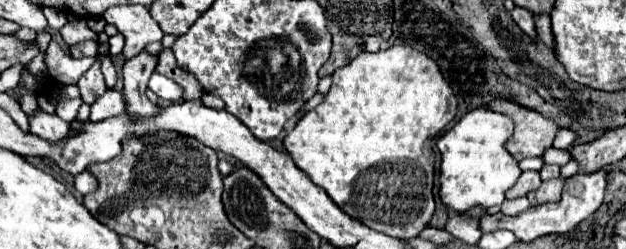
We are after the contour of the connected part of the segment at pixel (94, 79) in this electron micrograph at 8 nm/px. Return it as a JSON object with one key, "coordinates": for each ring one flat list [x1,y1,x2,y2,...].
{"coordinates":[[96,59,96,63,82,75,82,79,78,81,78,87,80,87,80,93,82,93,82,99,84,103,92,105,100,95,106,93,106,83,104,83,104,75,100,71,100,61]]}

